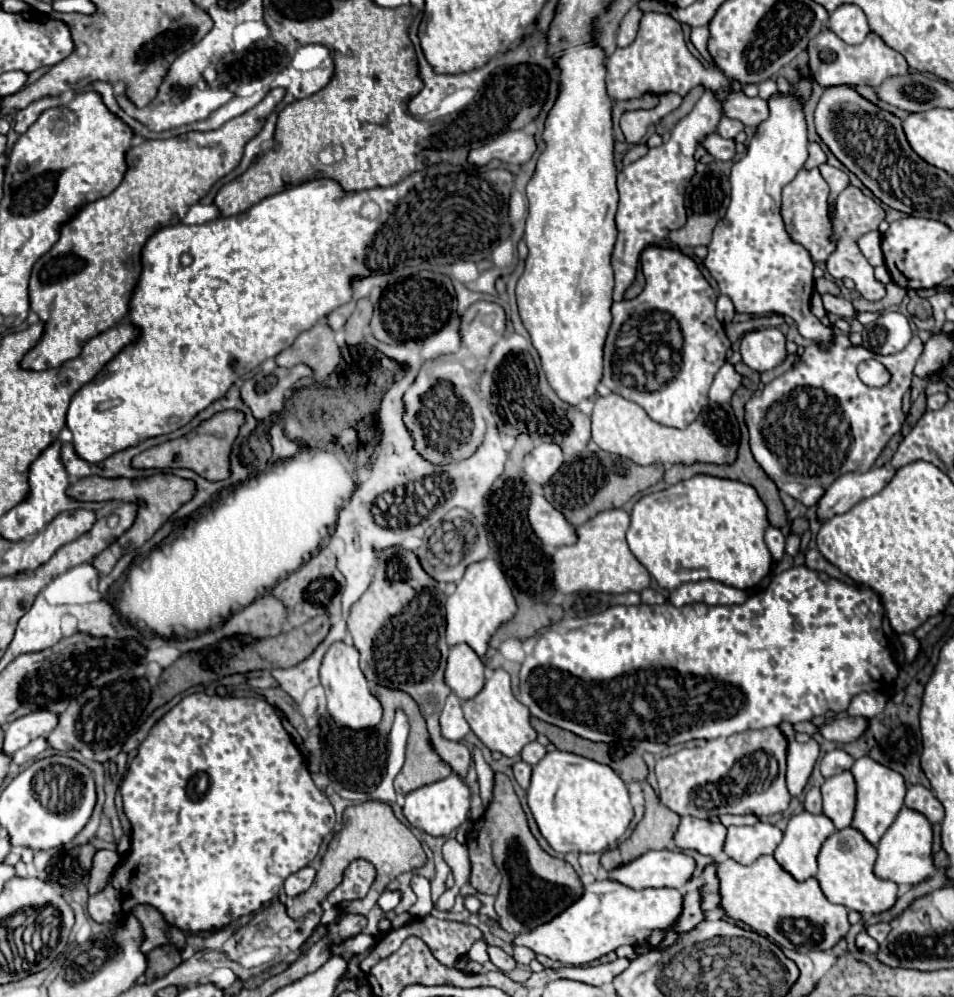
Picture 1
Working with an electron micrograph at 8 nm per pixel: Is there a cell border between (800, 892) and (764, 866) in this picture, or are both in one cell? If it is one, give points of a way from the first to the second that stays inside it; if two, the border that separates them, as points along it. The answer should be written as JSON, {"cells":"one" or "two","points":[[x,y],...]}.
{"cells":"one","points":[[779,884]]}

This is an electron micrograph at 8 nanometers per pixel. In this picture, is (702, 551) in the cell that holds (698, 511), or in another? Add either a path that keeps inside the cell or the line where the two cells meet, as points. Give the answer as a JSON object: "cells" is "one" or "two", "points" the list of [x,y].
{"cells":"one","points":[[694,529],[708,542]]}

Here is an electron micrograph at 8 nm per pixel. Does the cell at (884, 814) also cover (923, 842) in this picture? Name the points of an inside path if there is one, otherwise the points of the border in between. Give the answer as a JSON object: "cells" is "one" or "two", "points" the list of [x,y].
{"cells":"two","points":[[876,847],[885,831],[893,824],[899,811],[904,806]]}

